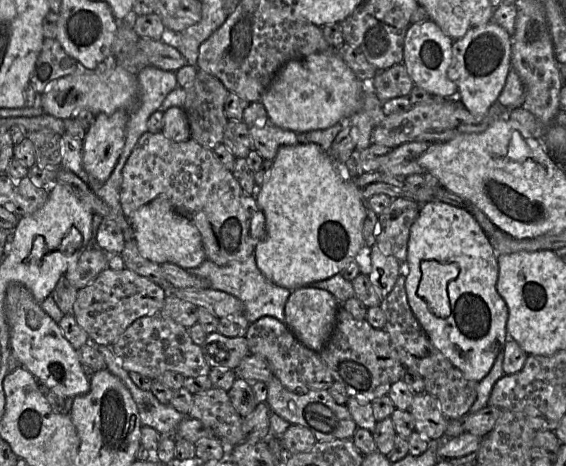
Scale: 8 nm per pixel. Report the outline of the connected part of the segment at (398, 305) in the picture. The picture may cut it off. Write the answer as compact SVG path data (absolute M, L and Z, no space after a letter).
M405 263L400 264L400 276L390 293L381 300L379 307L385 315L385 325L383 329L388 333L391 345L398 354L401 363L405 368L413 370L422 378L425 378L435 372L450 369L452 364L433 346L410 308L405 289L407 274L407 265Z

